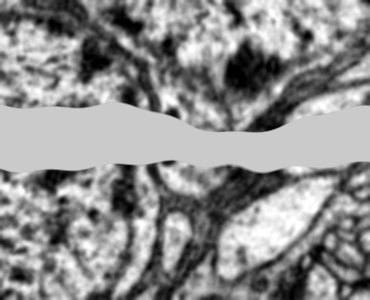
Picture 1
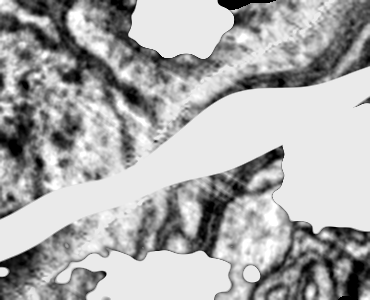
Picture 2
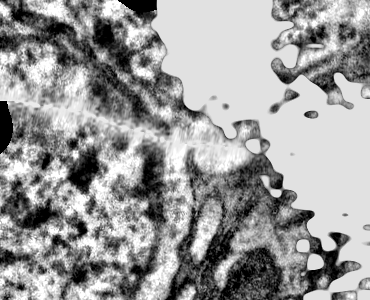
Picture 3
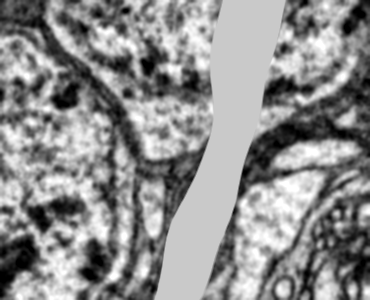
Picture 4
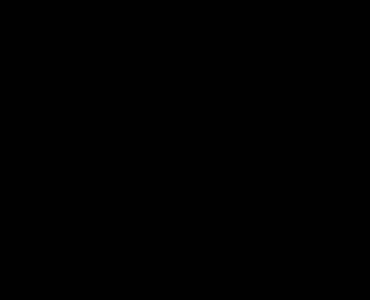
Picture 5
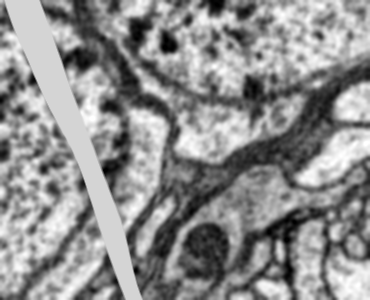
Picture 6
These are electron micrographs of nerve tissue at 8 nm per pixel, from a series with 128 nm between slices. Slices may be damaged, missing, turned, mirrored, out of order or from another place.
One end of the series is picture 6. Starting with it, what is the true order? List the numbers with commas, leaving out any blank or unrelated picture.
6, 3, 1, 4, 2

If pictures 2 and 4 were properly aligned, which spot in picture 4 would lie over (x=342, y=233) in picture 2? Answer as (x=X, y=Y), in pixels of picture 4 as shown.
(x=339, y=231)

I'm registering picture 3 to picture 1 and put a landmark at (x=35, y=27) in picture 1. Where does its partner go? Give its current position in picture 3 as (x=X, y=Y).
(x=31, y=46)

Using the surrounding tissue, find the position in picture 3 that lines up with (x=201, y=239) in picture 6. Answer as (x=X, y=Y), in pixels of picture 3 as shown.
(x=251, y=252)

